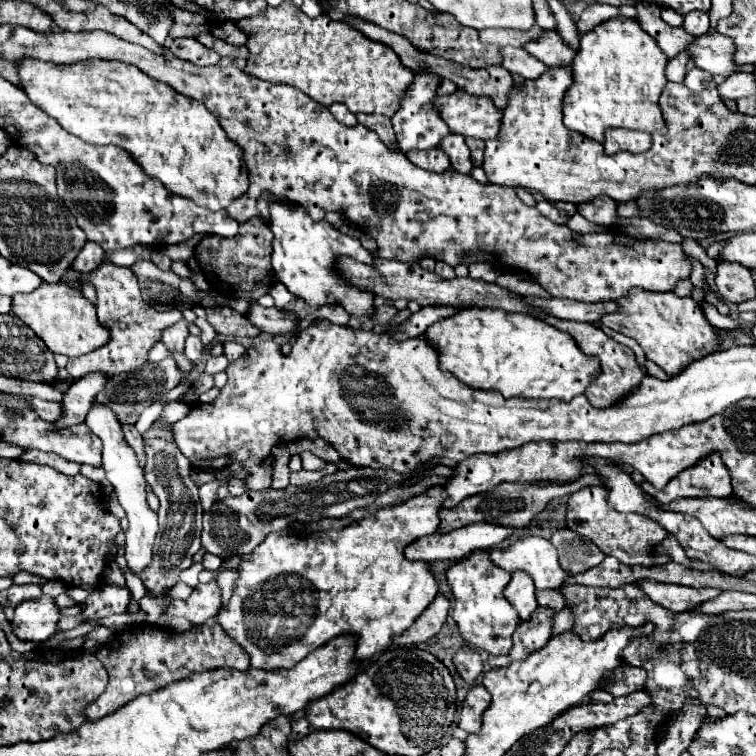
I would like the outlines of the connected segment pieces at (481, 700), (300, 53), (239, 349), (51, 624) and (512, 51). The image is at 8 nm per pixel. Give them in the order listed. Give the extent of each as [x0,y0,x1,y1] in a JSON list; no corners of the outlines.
[[458,684,490,734],[238,2,412,116],[223,341,247,362],[12,596,60,642],[502,46,548,80]]

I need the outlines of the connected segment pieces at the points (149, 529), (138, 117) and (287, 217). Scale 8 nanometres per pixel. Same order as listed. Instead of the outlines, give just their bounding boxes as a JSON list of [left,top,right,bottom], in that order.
[[86,402,158,574],[18,58,248,208],[270,202,374,316]]

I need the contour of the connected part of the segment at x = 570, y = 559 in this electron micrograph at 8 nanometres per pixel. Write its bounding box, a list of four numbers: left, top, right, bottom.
[558,528,604,574]

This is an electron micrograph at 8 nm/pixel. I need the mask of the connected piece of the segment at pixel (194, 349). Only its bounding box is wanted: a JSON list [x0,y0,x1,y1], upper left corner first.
[186,336,206,362]

